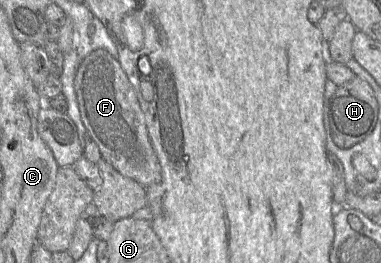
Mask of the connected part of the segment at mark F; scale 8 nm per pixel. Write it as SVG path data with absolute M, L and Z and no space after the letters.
M104 49L93 50L82 60L76 71L74 89L82 123L88 135L97 144L101 157L121 175L144 187L161 182L161 166L148 136L145 115L119 61Z

